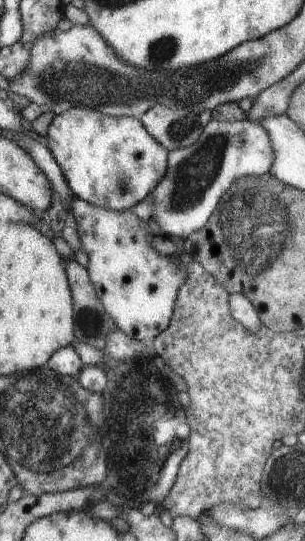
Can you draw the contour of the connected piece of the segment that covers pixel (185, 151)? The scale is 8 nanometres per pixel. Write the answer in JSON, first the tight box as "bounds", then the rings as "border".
{"bounds":[152,118,274,237],"border":[[[247,118],[220,122],[210,119],[199,139],[190,146],[169,151],[168,171],[152,189],[152,215],[163,236],[187,237],[199,229],[230,183],[241,176],[260,176],[270,171],[274,151],[268,133]]]}

